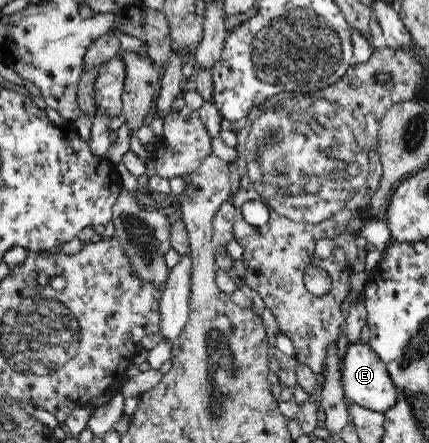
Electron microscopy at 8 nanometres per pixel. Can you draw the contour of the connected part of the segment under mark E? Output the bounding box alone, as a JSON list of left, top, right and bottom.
[341,342,398,415]

